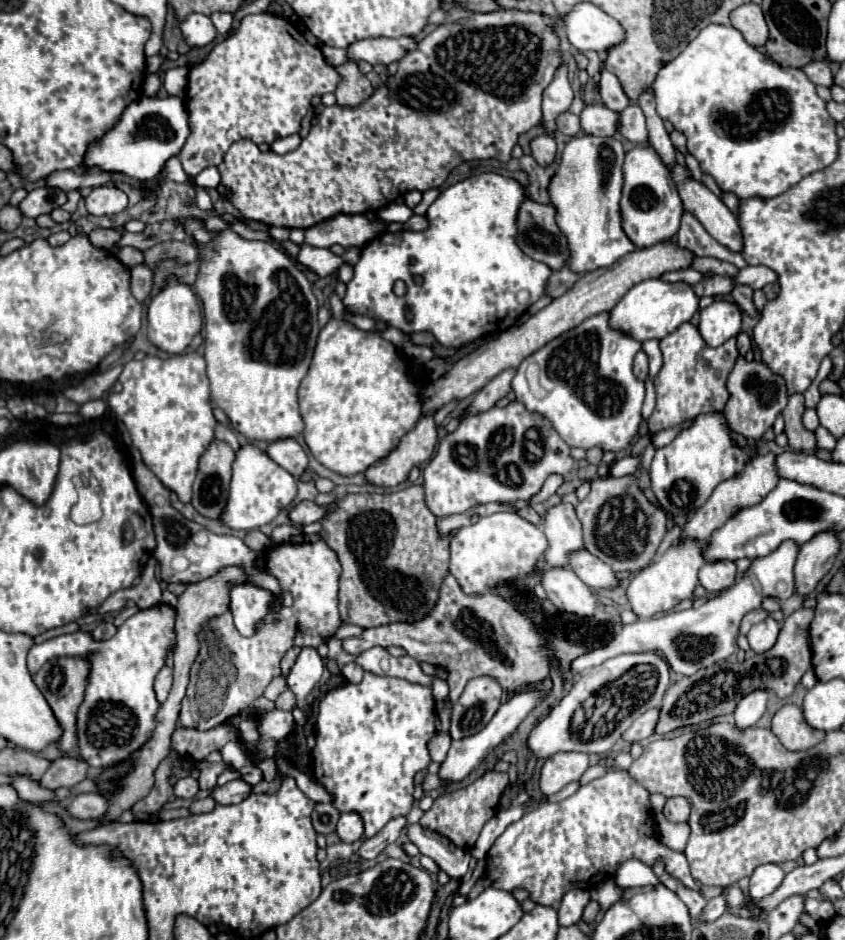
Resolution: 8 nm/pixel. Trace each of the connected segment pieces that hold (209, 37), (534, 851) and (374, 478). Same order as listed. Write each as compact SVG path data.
M189 14L181 22L181 34L185 42L195 48L195 46L207 46L217 38L217 30L213 28L209 16L205 14Z
M611 758L601 760L601 764L609 768L603 778L579 786L579 790L563 802L541 804L505 828L487 854L487 874L475 880L467 900L479 896L479 892L487 886L501 890L525 888L531 892L531 898L537 904L559 908L565 892L573 888L593 888L601 880L607 880L621 862L633 856L647 866L663 858L667 870L677 880L681 880L691 890L699 890L691 878L685 854L665 848L655 838L649 792L625 770L615 770Z
M431 414L421 416L417 426L403 436L401 444L385 456L381 462L373 464L365 478L377 486L397 486L403 484L411 472L411 468L425 464L435 450L437 444L437 424Z

